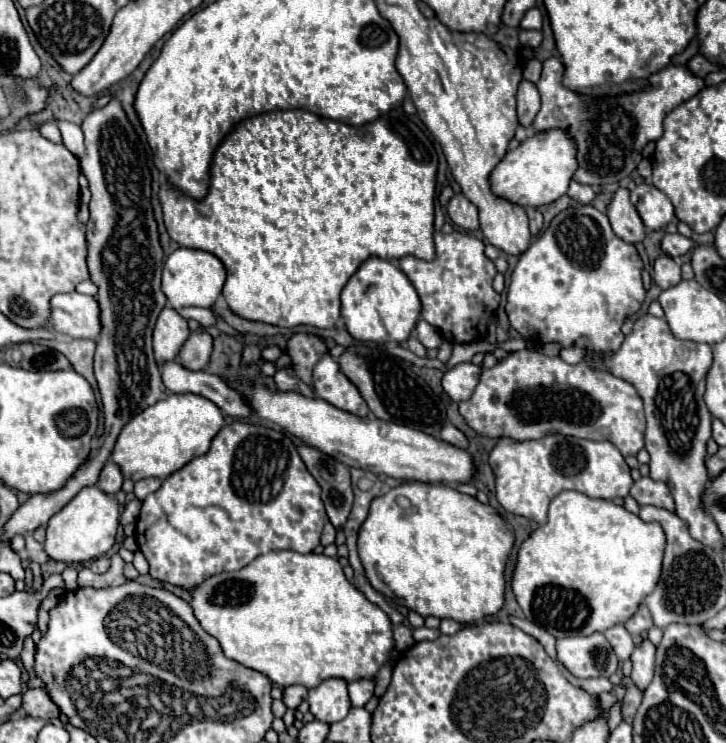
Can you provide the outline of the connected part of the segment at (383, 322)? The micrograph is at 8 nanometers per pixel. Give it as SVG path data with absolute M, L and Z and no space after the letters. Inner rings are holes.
M378 256L362 262L342 290L342 318L348 332L364 342L404 342L420 318L420 298L406 274Z

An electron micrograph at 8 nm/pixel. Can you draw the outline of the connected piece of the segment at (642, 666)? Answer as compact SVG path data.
M644 638L642 644L638 644L632 652L632 676L630 678L638 690L644 690L652 682L654 654L656 654L656 646L648 638Z

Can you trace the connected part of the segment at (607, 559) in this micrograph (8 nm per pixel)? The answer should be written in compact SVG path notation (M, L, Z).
M562 492L550 504L548 522L536 528L520 546L512 590L526 618L546 628L554 638L604 632L632 618L644 598L652 594L662 576L664 546L666 534L658 522L646 524L636 514L610 500L590 498L582 492Z

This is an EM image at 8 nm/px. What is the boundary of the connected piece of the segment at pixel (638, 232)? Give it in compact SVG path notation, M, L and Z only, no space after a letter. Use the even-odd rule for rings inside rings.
M616 188L606 206L608 220L614 232L626 242L642 242L644 240L644 224L630 202L630 192L626 188Z

